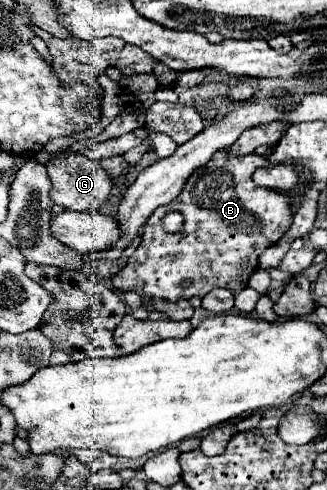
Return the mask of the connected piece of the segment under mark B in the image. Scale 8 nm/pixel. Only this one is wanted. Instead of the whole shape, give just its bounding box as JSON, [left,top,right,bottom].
[112,149,292,303]

